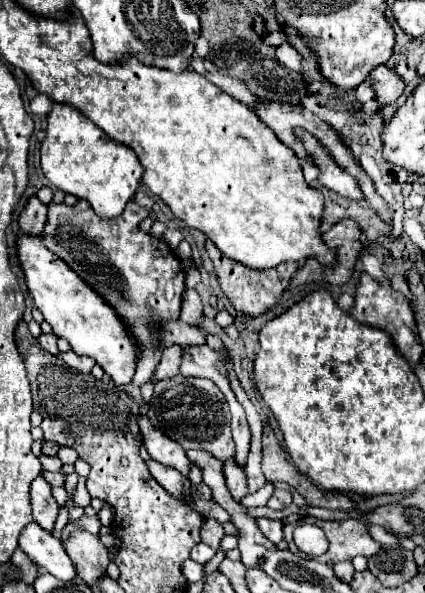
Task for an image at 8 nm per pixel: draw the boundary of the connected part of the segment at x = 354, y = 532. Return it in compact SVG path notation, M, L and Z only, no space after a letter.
M306 518L312 520L316 526L320 526L330 542L330 548L324 556L318 560L322 562L340 562L340 560L352 560L354 556L374 556L380 550L380 542L376 542L368 534L368 526L362 520L316 520L316 518Z

